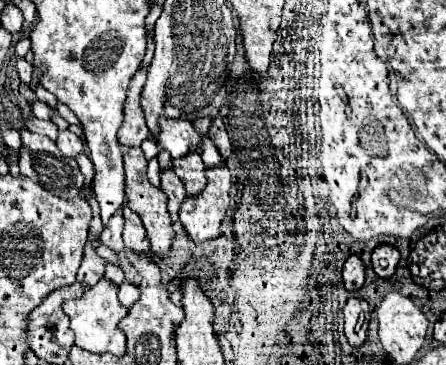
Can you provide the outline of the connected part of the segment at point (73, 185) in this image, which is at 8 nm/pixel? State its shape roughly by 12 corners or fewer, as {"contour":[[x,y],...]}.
{"contour":[[20,130],[20,174],[60,198],[80,196],[78,164],[48,136]]}

